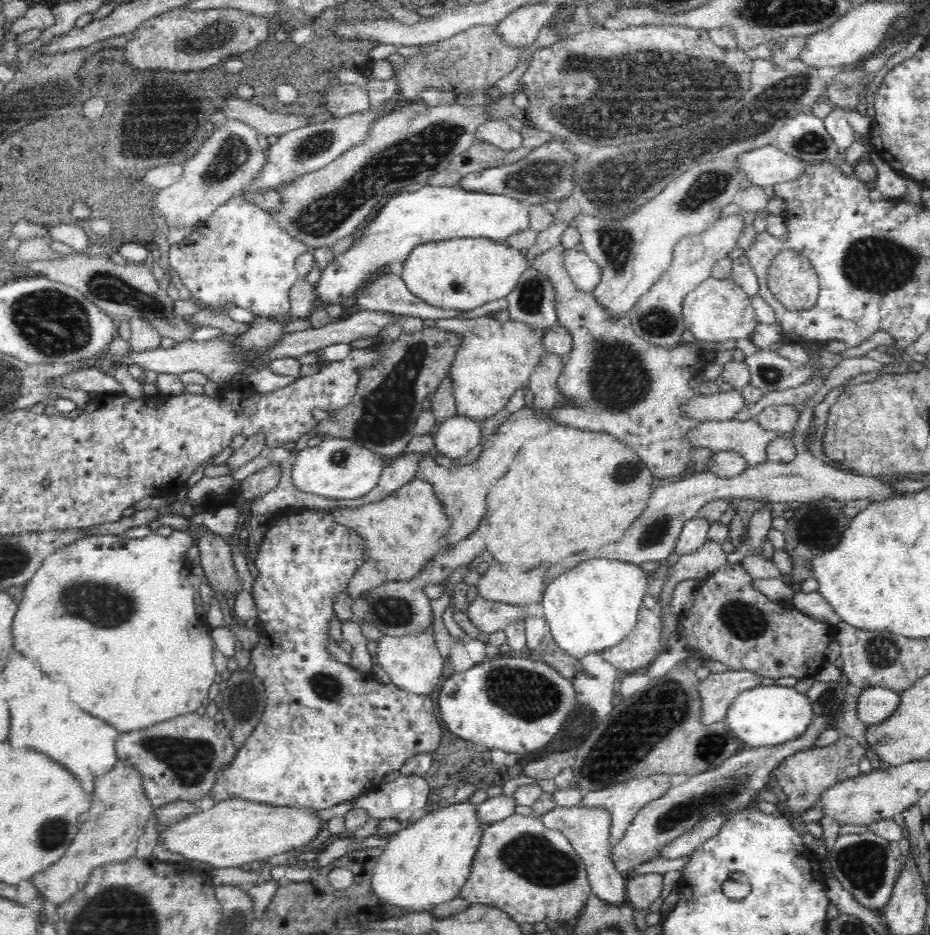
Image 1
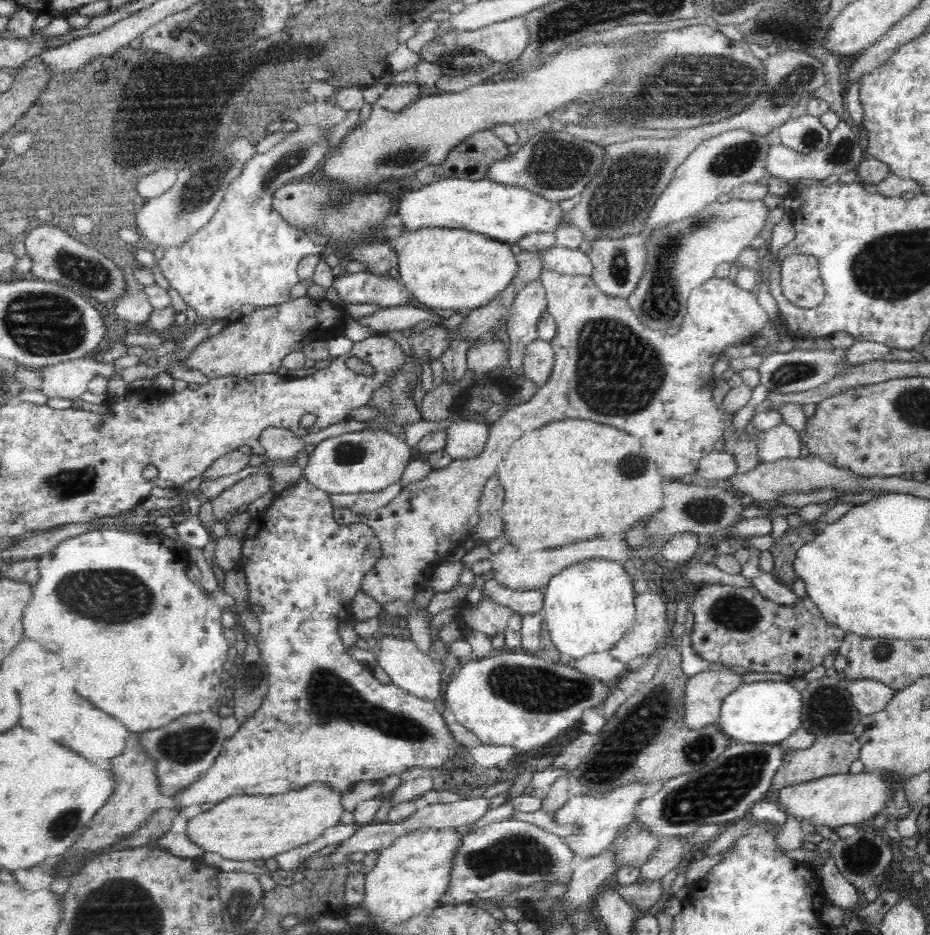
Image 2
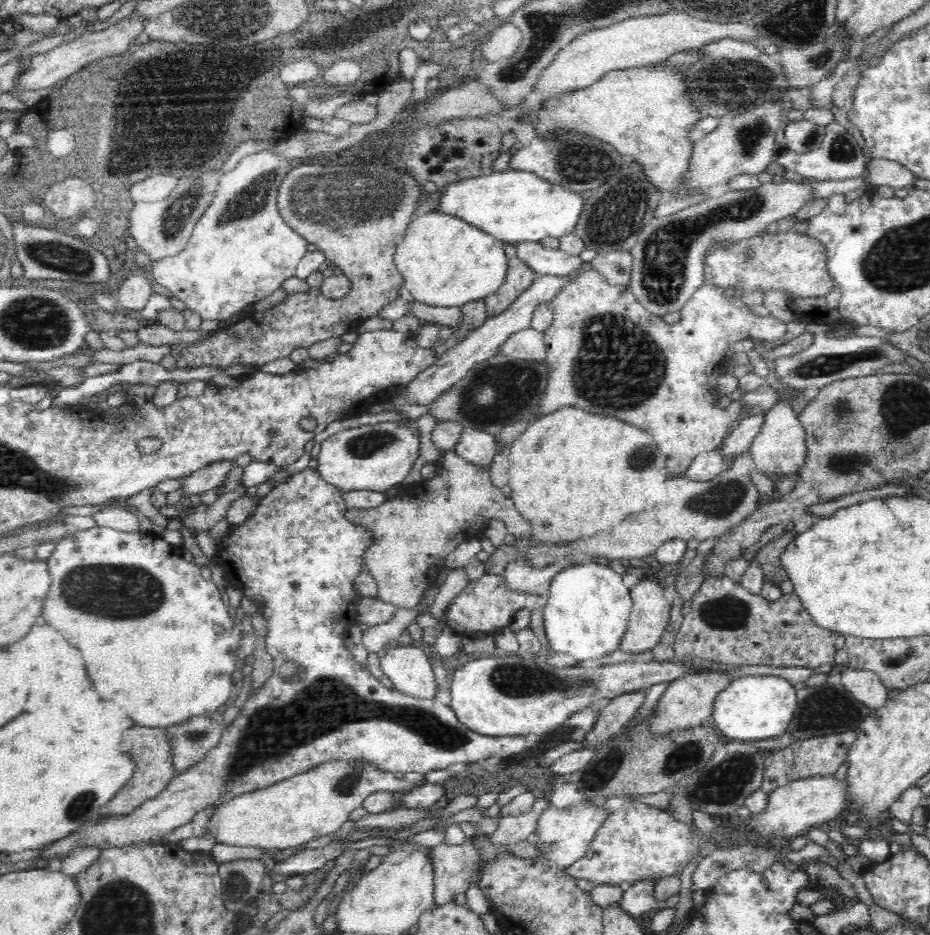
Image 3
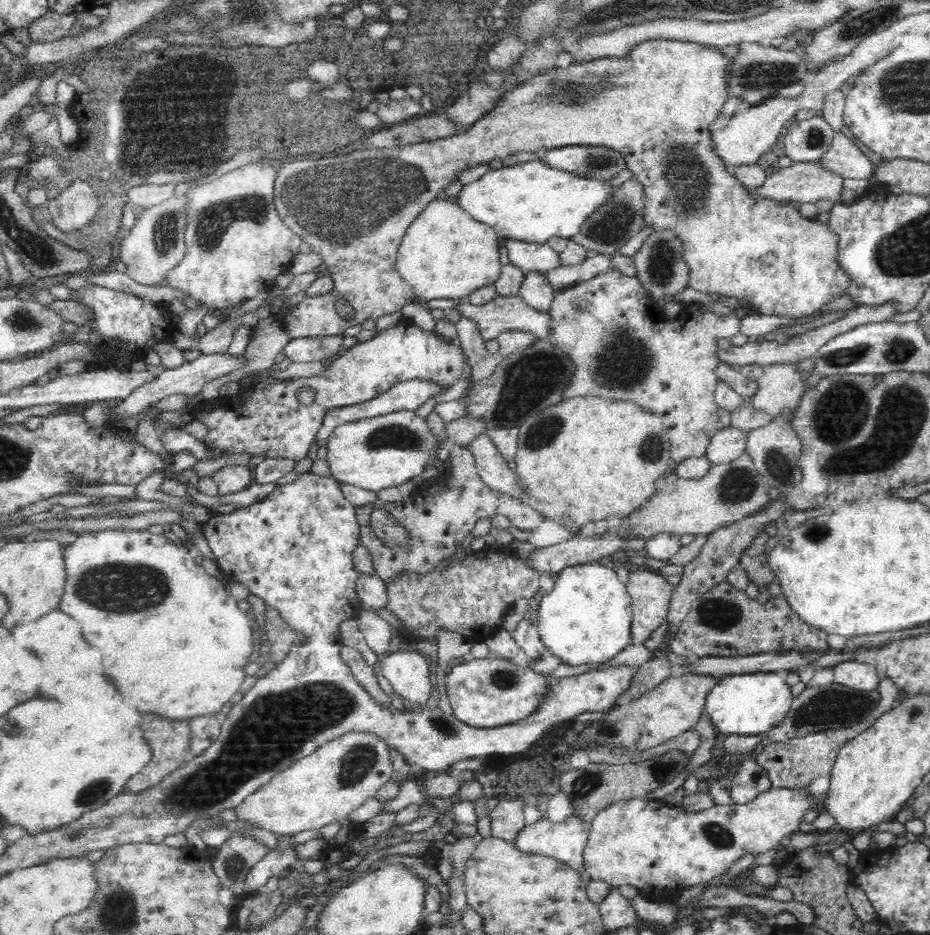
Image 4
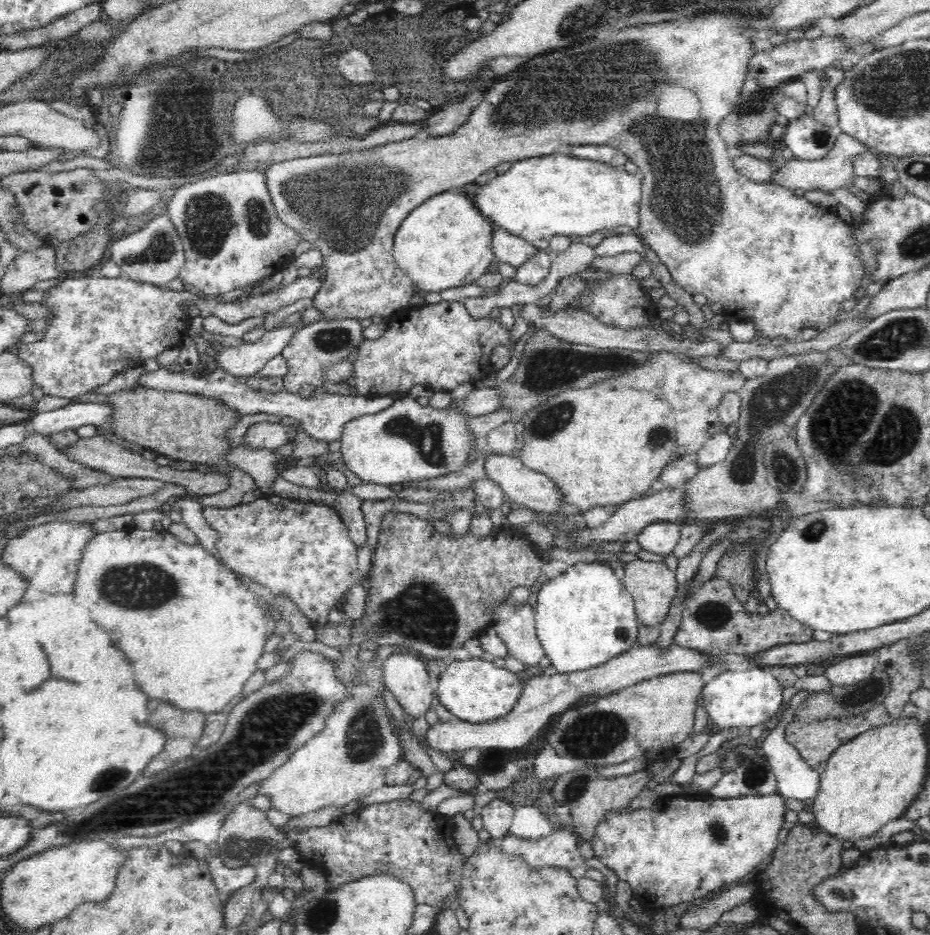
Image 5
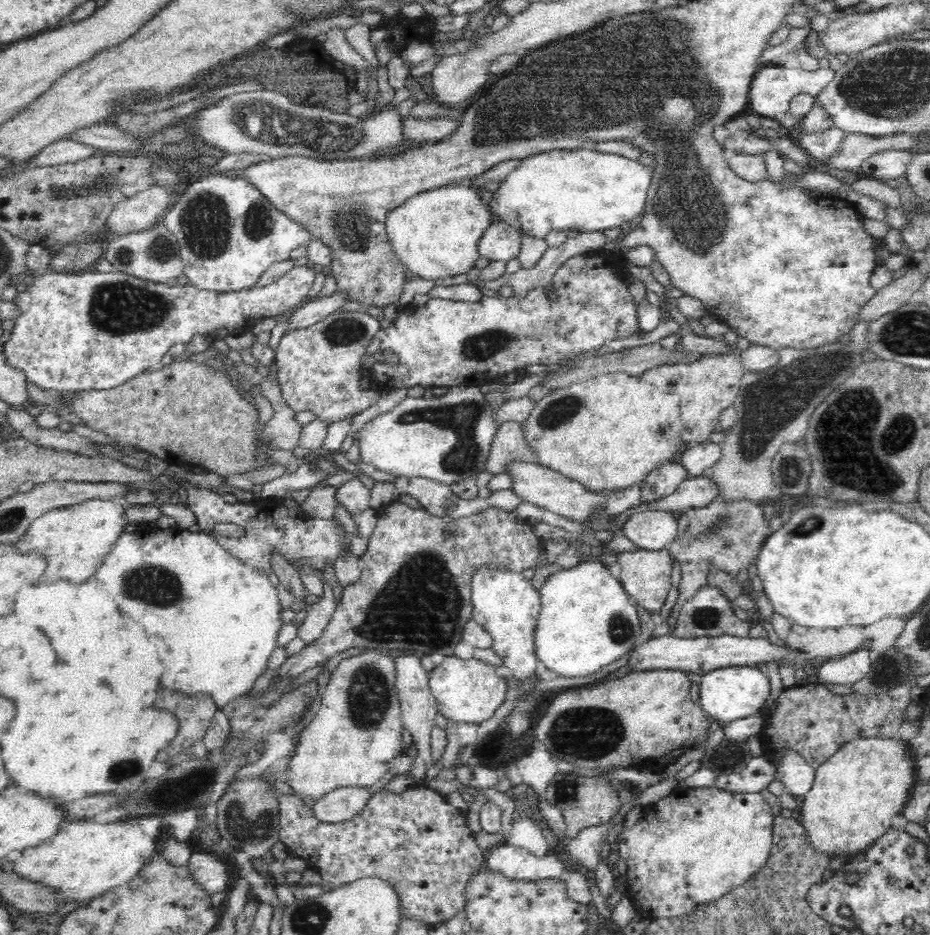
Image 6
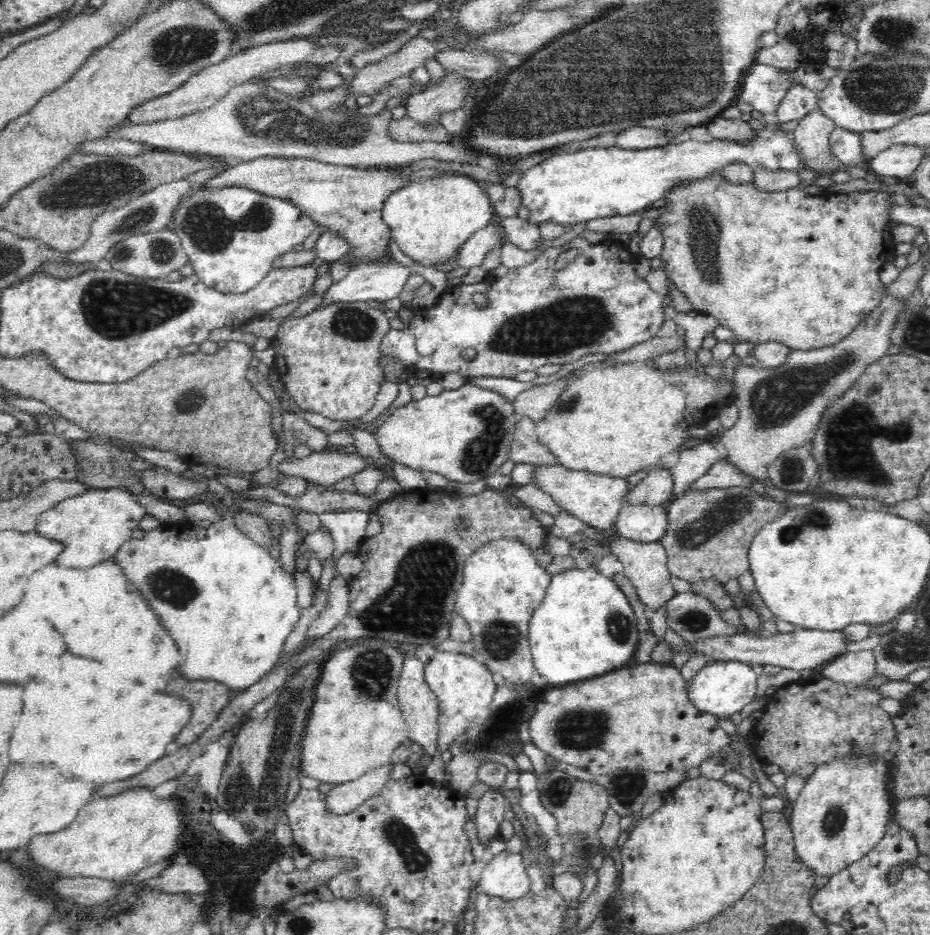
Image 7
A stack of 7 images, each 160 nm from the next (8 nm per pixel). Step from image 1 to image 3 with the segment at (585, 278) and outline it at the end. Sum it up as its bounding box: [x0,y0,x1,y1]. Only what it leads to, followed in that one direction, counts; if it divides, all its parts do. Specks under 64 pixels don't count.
[515,242,584,275]

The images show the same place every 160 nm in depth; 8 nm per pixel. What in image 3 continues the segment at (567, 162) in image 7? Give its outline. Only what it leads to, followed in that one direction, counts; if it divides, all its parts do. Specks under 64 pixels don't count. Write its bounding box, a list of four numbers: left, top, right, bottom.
[440,168,585,243]

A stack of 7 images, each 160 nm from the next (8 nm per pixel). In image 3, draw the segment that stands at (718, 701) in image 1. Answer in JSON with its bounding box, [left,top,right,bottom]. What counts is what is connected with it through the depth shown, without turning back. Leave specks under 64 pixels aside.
[648,670,732,734]

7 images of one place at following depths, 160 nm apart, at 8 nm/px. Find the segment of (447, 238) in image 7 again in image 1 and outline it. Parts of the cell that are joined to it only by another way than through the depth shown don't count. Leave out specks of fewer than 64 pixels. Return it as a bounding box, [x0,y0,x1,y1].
[401,237,530,311]

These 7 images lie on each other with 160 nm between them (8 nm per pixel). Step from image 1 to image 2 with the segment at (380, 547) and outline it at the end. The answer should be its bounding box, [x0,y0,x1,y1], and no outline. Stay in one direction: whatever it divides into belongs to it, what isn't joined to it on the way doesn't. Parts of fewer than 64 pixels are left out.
[334,270,772,604]

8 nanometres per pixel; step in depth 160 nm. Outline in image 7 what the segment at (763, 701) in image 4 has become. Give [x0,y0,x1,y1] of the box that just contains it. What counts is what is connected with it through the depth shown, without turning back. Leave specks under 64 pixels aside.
[687,662,758,718]

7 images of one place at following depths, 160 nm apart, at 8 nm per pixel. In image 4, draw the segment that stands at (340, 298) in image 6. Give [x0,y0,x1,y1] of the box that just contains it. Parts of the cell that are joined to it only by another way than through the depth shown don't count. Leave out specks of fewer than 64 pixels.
[109,352,248,416]

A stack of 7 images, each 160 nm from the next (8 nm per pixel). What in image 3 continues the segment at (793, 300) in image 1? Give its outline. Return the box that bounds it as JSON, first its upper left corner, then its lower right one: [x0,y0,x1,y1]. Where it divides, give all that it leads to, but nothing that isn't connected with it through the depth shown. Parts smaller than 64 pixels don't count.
[703,229,833,299]

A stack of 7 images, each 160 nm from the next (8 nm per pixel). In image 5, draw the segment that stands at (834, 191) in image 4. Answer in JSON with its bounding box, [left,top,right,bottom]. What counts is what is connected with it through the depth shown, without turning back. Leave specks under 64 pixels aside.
[769,133,868,193]

